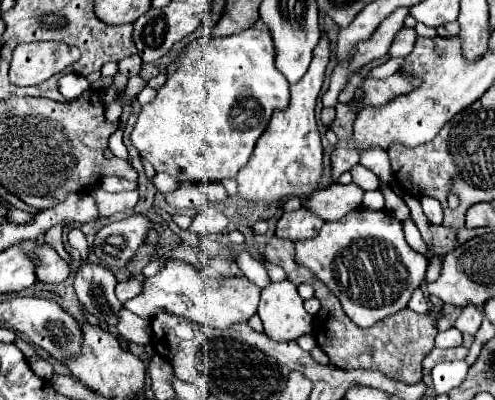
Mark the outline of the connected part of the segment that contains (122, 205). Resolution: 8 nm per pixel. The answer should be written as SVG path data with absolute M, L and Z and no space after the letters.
M97 186L90 193L98 205L99 218L105 218L117 214L117 212L131 210L137 204L137 200L139 200L139 194L135 190L133 192L109 193L102 189L101 186L100 189Z

